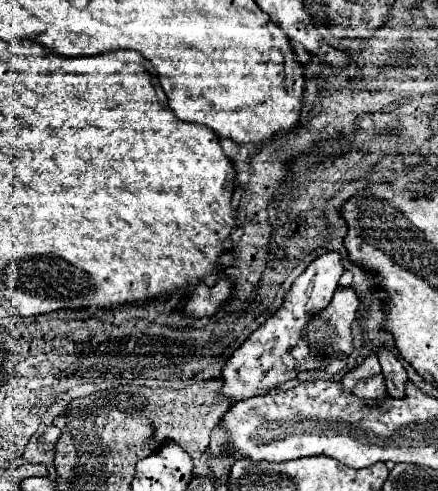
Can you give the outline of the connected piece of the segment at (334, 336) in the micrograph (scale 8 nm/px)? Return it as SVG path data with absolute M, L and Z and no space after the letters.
M351 287L337 289L329 307L323 309L307 327L305 337L313 339L319 349L327 351L353 351L351 325L355 319L355 311L359 307L359 299Z

